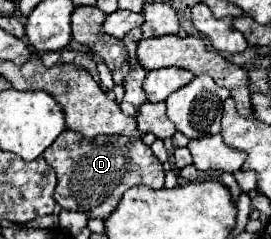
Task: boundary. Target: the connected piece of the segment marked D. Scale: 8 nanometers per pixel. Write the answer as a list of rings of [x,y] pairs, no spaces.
[[[64,130],[58,136],[58,142],[46,150],[44,158],[58,176],[54,200],[64,210],[82,212],[88,218],[106,220],[118,206],[122,194],[132,186],[142,184],[154,190],[164,186],[162,164],[154,158],[150,146],[138,138],[98,136],[92,142],[86,142],[86,138],[82,138],[78,132]]]

